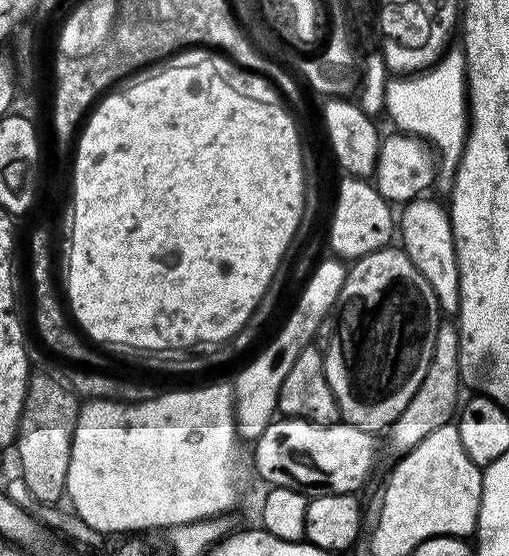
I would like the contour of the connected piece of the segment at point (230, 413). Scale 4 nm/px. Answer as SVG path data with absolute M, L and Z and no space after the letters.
M205 384L195 388L183 388L161 398L150 399L148 402L125 402L111 400L88 400L81 405L78 424L72 441L72 459L68 469L68 485L66 498L71 509L78 517L104 536L109 534L124 534L129 532L144 532L154 530L158 526L175 528L190 525L191 522L202 521L206 518L218 517L233 509L236 502L236 474L232 469L236 466L236 416L234 413L234 390L231 385Z

